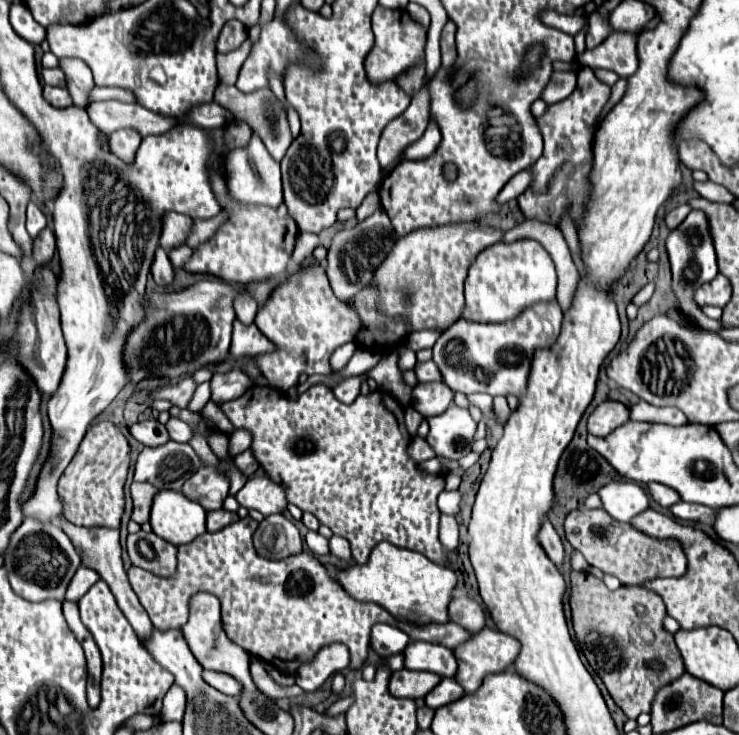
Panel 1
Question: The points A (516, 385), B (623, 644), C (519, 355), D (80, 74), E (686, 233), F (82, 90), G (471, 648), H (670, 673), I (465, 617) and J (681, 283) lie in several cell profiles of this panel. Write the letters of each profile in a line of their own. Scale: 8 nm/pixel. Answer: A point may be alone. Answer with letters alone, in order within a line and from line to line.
A C
B H
D F
E J
G
I

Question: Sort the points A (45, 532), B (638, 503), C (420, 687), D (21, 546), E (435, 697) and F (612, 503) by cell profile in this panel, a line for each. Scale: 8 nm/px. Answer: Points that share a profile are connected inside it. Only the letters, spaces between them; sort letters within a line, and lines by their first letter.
A D
B F
C
E

